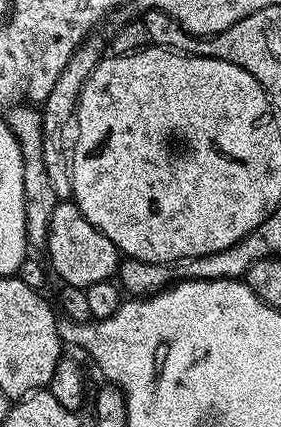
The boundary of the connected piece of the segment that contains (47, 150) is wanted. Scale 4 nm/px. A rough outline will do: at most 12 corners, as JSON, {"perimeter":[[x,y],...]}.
{"perimeter":[[82,43],[40,108],[44,168],[58,200],[73,197],[77,102],[103,58]]}

